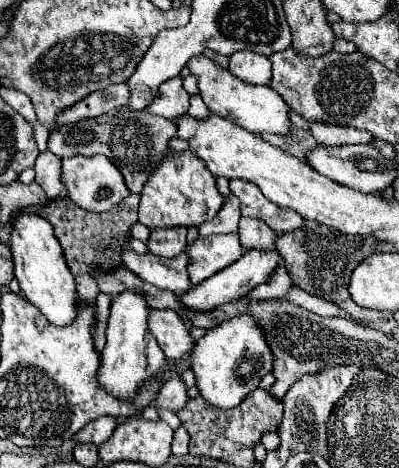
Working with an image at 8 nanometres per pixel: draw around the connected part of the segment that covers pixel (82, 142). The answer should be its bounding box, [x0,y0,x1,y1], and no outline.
[49,105,177,193]

